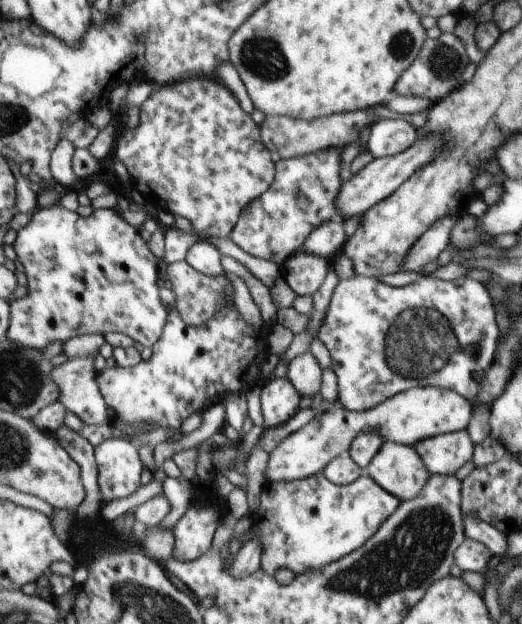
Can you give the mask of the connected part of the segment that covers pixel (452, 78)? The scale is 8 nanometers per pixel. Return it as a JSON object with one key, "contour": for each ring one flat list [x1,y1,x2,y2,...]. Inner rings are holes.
{"contour":[[441,33,437,39,428,39,424,43,419,57,396,83,395,92,405,97,424,97,435,104,456,89,460,89,464,84,464,70,467,70,470,63,464,42,456,34]]}

